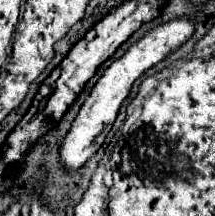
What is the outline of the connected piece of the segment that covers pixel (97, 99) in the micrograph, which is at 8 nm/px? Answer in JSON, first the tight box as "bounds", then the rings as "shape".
{"bounds":[59,17,195,173],"shape":[[[181,17],[181,19],[173,19],[169,23],[163,23],[159,27],[155,27],[151,33],[147,33],[141,41],[137,41],[121,59],[113,61],[101,75],[101,79],[95,83],[91,95],[85,99],[83,107],[79,109],[71,129],[67,131],[61,147],[59,147],[59,157],[61,157],[61,163],[65,167],[65,171],[73,173],[77,171],[79,167],[83,167],[95,153],[97,149],[101,147],[101,143],[105,141],[107,133],[111,131],[113,123],[115,123],[115,117],[119,113],[119,107],[121,103],[127,99],[129,91],[131,91],[131,85],[137,77],[141,77],[149,67],[153,67],[155,63],[159,63],[161,59],[165,59],[171,51],[175,51],[177,47],[181,47],[191,35],[193,35],[195,27],[189,19]]]}

